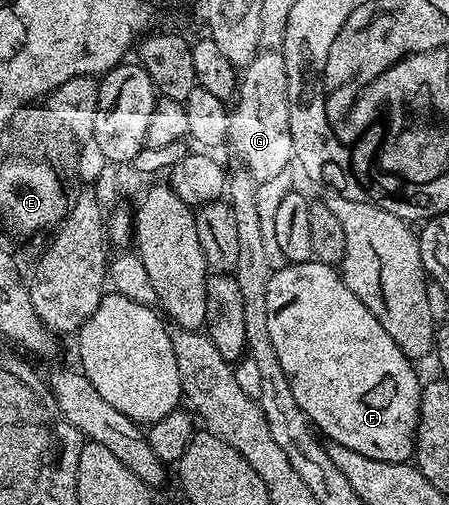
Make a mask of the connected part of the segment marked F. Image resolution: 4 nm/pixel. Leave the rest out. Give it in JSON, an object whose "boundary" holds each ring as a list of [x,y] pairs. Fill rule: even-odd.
{"boundary":[[[314,260],[310,262],[293,262],[284,264],[271,274],[268,280],[268,326],[269,336],[273,340],[273,348],[277,352],[277,360],[280,361],[281,368],[284,369],[285,376],[291,381],[293,396],[296,397],[300,407],[313,423],[314,429],[318,431],[324,439],[345,444],[345,448],[353,448],[353,452],[361,452],[361,456],[373,456],[373,460],[385,460],[386,462],[406,462],[415,453],[415,429],[419,423],[419,391],[421,381],[415,375],[412,359],[406,358],[397,348],[393,336],[381,328],[377,316],[349,292],[349,288],[344,284],[340,271],[334,266],[326,266]]]}

